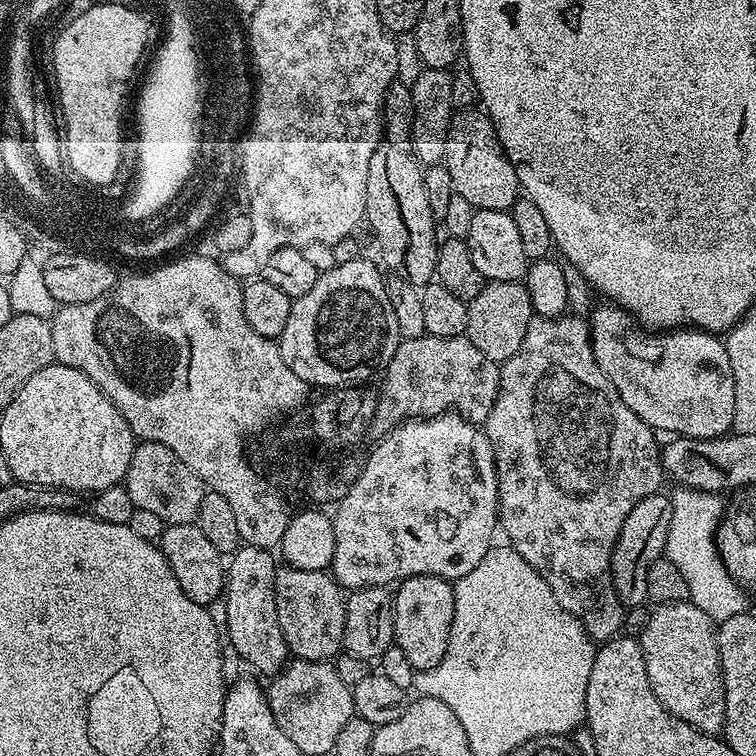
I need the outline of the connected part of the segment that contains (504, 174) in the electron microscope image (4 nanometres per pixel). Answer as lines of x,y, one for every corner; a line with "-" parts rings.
479,107
465,108
453,115
442,162
450,170
450,178
456,187
455,195
466,198
472,208
507,212
514,201
521,199
518,174
514,174
510,158
506,158
494,122

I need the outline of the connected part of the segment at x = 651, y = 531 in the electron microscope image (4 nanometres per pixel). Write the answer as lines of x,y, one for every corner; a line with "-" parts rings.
657,494
642,498
642,502
638,502
638,506
634,506
630,514
626,514
626,522
622,522
622,530
612,551
612,581
616,597
621,604
631,606
648,600
647,571
652,563
664,556
664,543
670,526
671,513
671,499
667,495

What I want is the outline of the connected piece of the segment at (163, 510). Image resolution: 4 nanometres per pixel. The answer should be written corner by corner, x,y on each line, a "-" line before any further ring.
149,440
133,447
128,473
124,475
122,485
129,491
134,508
151,510
164,520
165,525
193,523
206,491
198,474
194,474
194,470
190,470
190,466
186,466
186,462
182,462
182,458
174,454
174,450

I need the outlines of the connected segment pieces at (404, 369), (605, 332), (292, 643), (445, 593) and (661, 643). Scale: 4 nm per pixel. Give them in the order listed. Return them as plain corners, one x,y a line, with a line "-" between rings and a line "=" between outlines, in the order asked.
427,334
418,338
410,338
409,340
401,339
399,346
394,350
394,358
390,358
390,362
383,369
384,385
378,388
378,399
376,401
376,410
372,413
370,421
371,427
376,427
380,434
387,434
406,420
413,418
427,418
430,416
443,416
448,413
456,413
469,420
471,424
477,426
483,425
484,419
490,414
490,410
494,406
494,402
498,398
498,390
500,389
500,369
497,361
486,358
486,354
482,354
482,350
478,350
478,346
474,346
474,342
468,340
467,335
451,336
450,338
438,338
437,336
429,336
=
600,302
590,315
592,353
602,366
602,374
610,378
614,390
657,433
672,432
676,436
689,436
692,440
714,440
733,427
734,418
734,366
726,354
724,340
719,335
701,332
685,326
675,330
649,330
641,326
624,308
611,302
=
281,567
276,573
274,598
278,606
278,626
282,626
284,641
295,659
326,662
341,655
346,626
346,592
335,576
327,571
=
411,576
400,581
394,592
392,602
394,606
394,642
401,650
406,653
406,658
410,661
410,666
414,666
417,672
425,672
426,670
434,670
434,666
438,666
438,662
442,662
442,658
446,654
446,646
450,642
450,630
454,622
454,587
449,581
442,579
440,576
=
688,600
678,601
676,604
662,604
654,611
657,612
649,614
644,629
638,633
646,662
646,678
650,678
650,690
654,690
654,698
658,698
658,702
662,702
664,709
674,714
674,718
686,722
694,730
705,732
707,736
720,736
724,731
726,718
726,694
716,641
717,625

